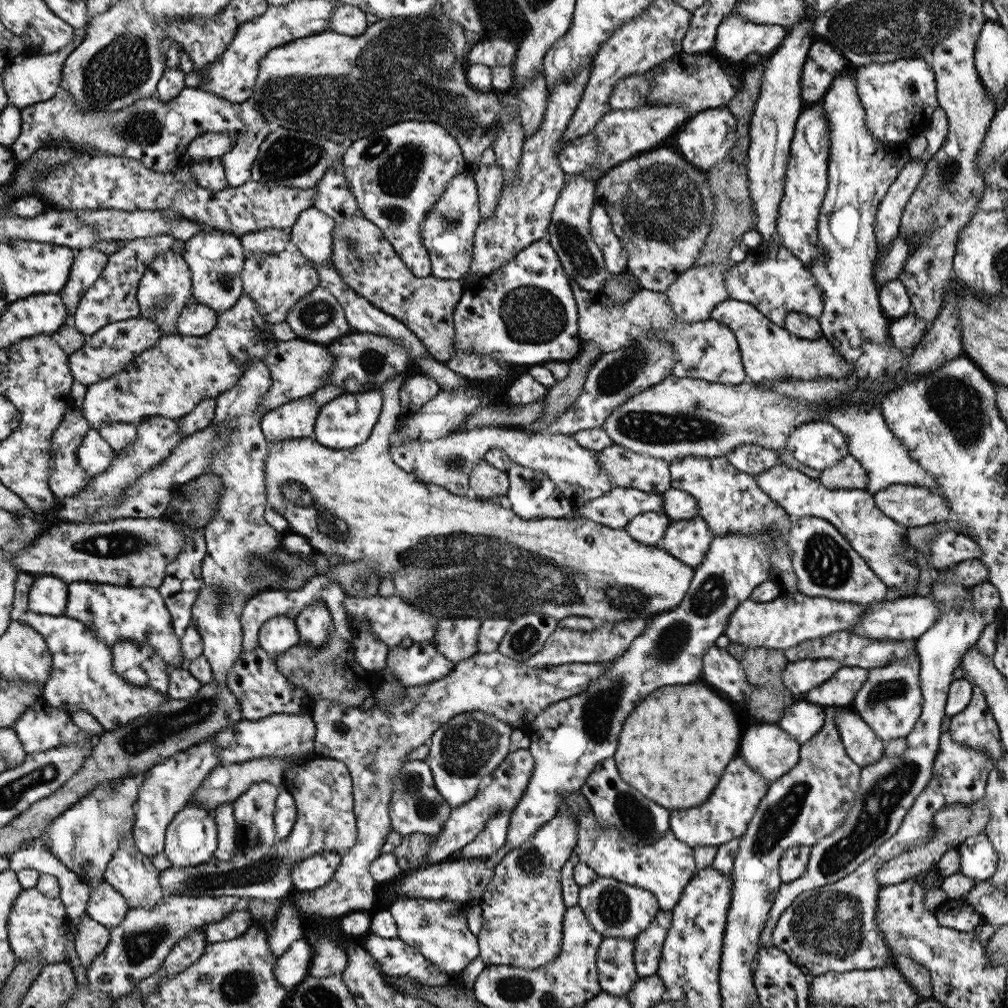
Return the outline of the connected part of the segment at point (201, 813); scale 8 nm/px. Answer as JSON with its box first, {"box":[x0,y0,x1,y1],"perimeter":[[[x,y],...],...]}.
{"box":[165,803,220,867],"perimeter":[[[189,803],[182,809],[165,834],[165,856],[171,866],[190,867],[202,865],[213,859],[220,840],[217,838],[217,816],[215,812],[198,803]]]}

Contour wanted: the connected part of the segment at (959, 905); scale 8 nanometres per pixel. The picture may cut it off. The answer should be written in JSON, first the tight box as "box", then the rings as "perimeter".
{"box":[934,899,983,932],"perimeter":[[[951,899],[934,912],[940,925],[962,932],[973,932],[983,923],[981,916],[964,900]]]}

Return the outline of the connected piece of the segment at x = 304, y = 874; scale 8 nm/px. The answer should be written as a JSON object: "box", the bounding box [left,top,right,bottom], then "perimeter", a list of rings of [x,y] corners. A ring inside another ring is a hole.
{"box":[291,852,341,891],"perimeter":[[[332,852],[319,853],[291,868],[295,891],[312,891],[329,884],[341,865],[341,856]]]}

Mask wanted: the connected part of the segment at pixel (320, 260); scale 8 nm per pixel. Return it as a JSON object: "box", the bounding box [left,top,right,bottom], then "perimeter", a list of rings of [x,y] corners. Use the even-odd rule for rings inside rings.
{"box":[290,207,335,268],"perimeter":[[[310,207],[302,210],[296,222],[290,227],[292,248],[306,256],[312,264],[320,268],[333,268],[332,263],[332,230],[335,220],[328,215]]]}

